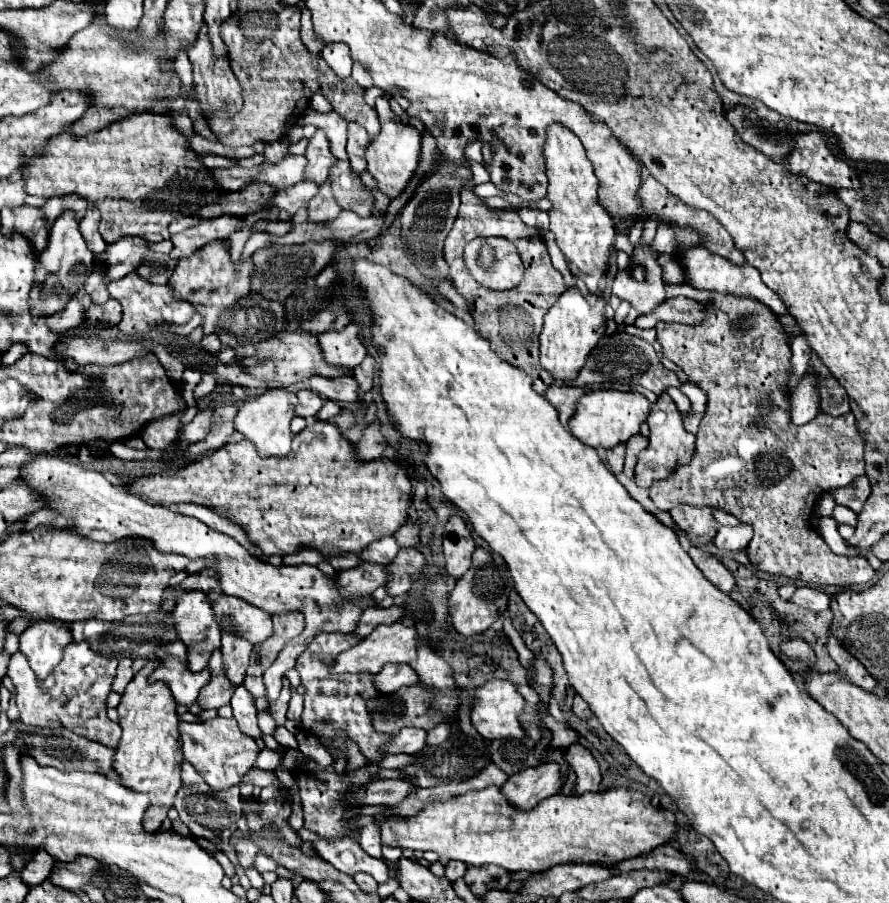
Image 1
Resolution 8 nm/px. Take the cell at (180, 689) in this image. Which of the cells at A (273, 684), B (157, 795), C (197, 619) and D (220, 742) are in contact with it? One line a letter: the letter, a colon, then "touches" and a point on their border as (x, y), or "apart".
A: apart
B: touches (161, 681)
C: touches (187, 655)
D: apart

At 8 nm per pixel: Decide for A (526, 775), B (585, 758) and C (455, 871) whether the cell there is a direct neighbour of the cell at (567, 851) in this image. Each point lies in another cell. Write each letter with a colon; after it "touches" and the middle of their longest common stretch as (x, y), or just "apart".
A: touches (520, 809)
B: touches (586, 793)
C: touches (459, 861)

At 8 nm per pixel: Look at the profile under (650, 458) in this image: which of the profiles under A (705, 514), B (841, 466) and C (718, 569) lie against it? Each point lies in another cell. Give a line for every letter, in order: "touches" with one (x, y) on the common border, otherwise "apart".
A: apart
B: touches (666, 477)
C: apart

